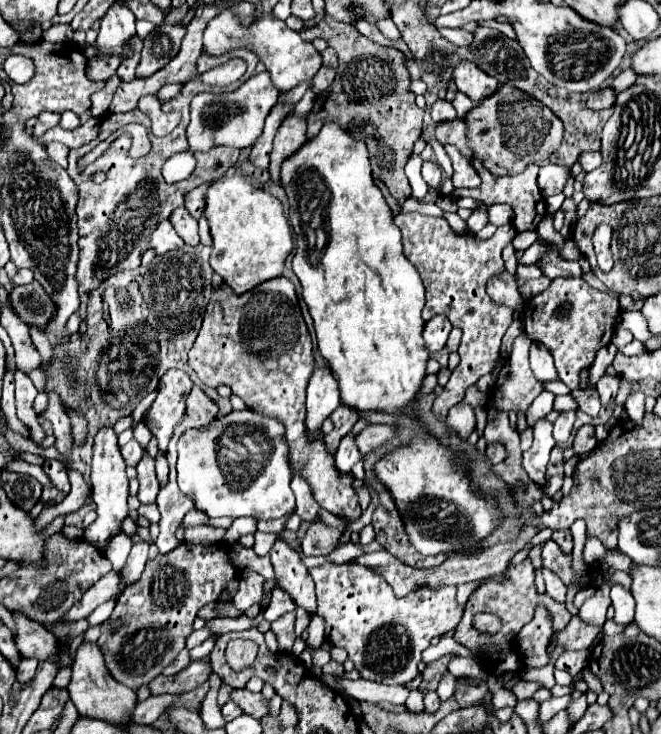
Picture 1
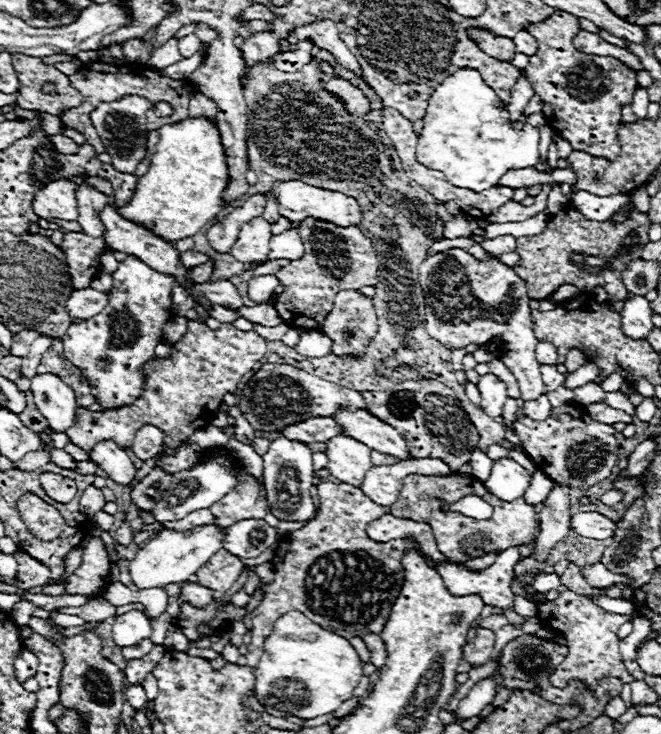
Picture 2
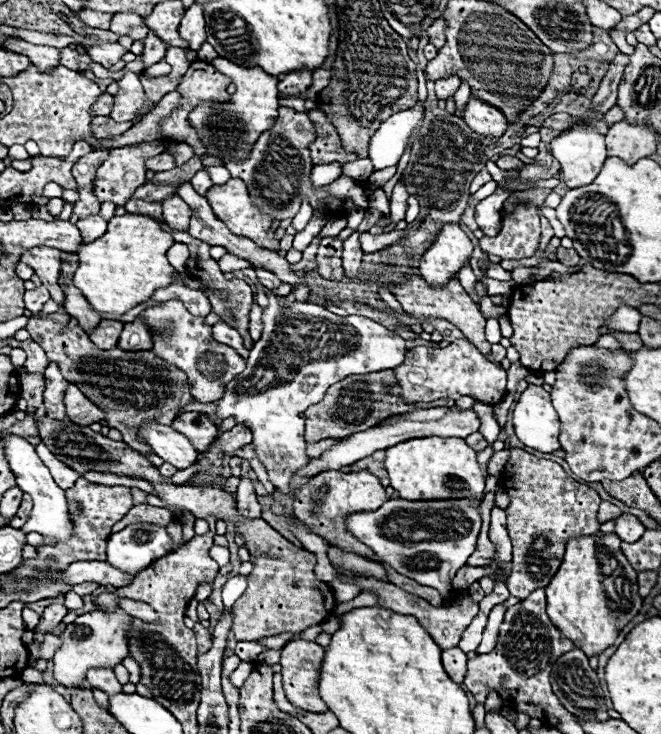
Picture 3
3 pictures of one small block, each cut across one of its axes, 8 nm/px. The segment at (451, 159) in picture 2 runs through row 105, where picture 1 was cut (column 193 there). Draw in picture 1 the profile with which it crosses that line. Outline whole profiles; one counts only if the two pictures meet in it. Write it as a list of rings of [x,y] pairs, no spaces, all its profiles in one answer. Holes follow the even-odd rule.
[[[244,410],[216,418],[204,428],[192,428],[178,440],[178,486],[210,518],[252,516],[274,520],[294,510],[284,426],[262,414]]]

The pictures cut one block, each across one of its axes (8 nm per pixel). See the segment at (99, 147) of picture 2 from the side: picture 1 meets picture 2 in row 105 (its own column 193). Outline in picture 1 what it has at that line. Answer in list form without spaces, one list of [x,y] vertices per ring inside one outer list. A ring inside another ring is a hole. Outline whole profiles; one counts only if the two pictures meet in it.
[[[188,82],[182,86],[182,92],[178,96],[174,96],[170,102],[162,104],[164,112],[180,112],[182,120],[180,124],[164,138],[156,138],[150,130],[150,142],[152,142],[152,150],[138,158],[132,160],[132,166],[124,172],[126,176],[106,176],[106,180],[102,184],[94,184],[88,182],[88,176],[82,176],[82,172],[78,170],[78,162],[70,162],[68,166],[68,174],[70,178],[78,184],[80,190],[80,200],[78,200],[78,228],[80,228],[80,262],[78,262],[78,282],[80,282],[80,292],[92,292],[94,288],[98,288],[102,284],[104,278],[112,276],[118,270],[128,270],[128,268],[138,268],[140,266],[140,258],[142,254],[150,248],[148,240],[150,234],[154,232],[154,228],[158,226],[158,222],[166,220],[178,206],[184,206],[184,196],[194,190],[196,186],[216,178],[222,178],[224,172],[234,166],[238,162],[240,150],[238,148],[230,148],[230,146],[218,146],[218,148],[210,148],[210,152],[196,152],[196,168],[194,172],[180,182],[168,184],[162,176],[162,166],[164,162],[178,152],[186,152],[188,148],[188,140],[186,140],[186,124],[190,122],[190,102],[196,94],[202,92],[224,92],[226,88],[212,88],[206,86],[202,82]]]

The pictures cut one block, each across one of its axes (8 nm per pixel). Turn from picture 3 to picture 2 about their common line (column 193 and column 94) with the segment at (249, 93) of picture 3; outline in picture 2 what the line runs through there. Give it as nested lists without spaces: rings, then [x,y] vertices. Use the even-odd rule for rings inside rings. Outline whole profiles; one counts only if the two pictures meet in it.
[[[128,96],[120,102],[108,102],[108,104],[100,104],[92,114],[92,124],[98,132],[98,136],[102,138],[102,142],[108,146],[108,154],[112,154],[112,166],[120,172],[128,172],[132,174],[136,170],[136,166],[144,160],[146,156],[146,110],[152,104],[148,104],[148,100],[140,98],[140,96]]]

